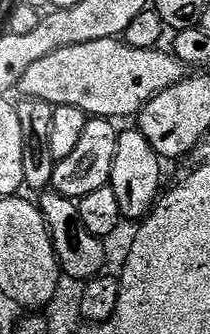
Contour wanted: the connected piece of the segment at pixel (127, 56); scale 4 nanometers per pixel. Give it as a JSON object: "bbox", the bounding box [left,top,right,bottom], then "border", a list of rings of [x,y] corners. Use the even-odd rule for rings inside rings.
{"bbox":[18,38,185,121],"border":[[[122,38],[102,39],[101,41],[85,41],[85,45],[69,45],[49,53],[49,57],[41,57],[41,61],[33,61],[29,69],[25,69],[25,77],[21,77],[18,90],[26,98],[37,101],[49,101],[56,108],[61,105],[73,105],[81,109],[88,117],[98,117],[112,121],[120,121],[126,115],[138,116],[157,93],[177,85],[185,77],[185,68],[173,53],[167,55],[163,49],[133,49]]]}

